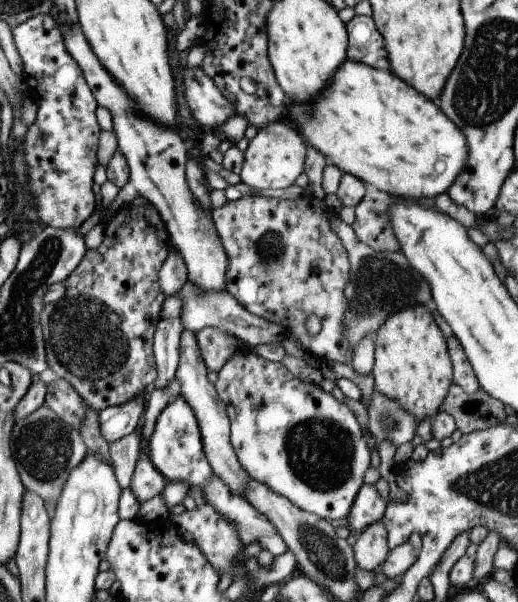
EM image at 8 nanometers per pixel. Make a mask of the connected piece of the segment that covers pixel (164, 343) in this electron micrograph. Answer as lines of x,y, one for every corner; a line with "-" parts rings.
178,295
164,298
159,320
153,332
153,357
156,376
154,389
162,389
169,384
175,375
178,362
178,345
181,332
184,330
179,320
181,298

